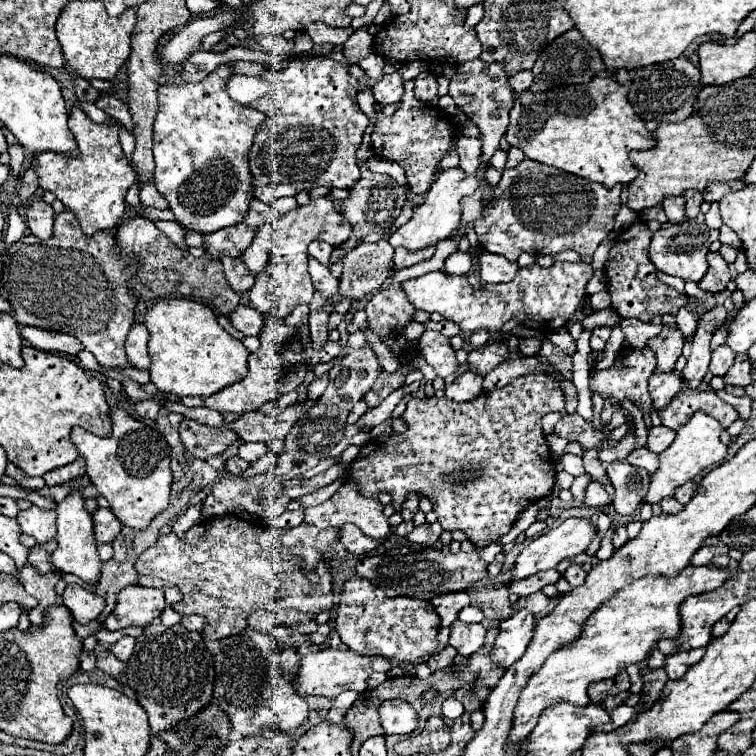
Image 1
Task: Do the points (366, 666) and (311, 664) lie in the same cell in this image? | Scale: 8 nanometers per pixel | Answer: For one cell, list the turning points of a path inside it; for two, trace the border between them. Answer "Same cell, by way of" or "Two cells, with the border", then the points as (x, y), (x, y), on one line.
Same cell, by way of (340, 665)

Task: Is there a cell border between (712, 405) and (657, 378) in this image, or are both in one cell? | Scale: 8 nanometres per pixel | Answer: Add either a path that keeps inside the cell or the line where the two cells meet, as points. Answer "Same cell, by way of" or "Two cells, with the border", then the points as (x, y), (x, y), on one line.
Two cells, with the border (658, 410), (665, 409), (668, 405), (671, 405), (672, 399), (682, 389), (685, 389), (686, 387)

